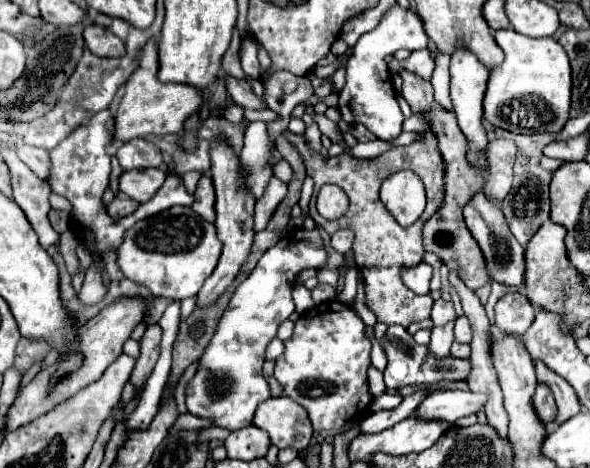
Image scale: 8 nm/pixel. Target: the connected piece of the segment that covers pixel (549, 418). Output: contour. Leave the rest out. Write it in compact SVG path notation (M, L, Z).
M538 383L536 393L534 393L534 407L536 407L540 419L546 425L550 425L554 421L554 417L556 417L556 401L554 401L554 395L552 395L548 385Z

